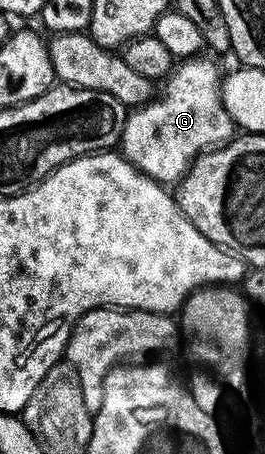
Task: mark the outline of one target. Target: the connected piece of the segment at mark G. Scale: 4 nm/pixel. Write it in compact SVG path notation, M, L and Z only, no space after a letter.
M210 55L187 57L181 63L175 64L170 76L165 78L161 86L162 94L159 92L146 104L137 106L126 118L120 142L122 156L128 158L141 173L167 187L181 181L199 155L209 153L219 145L225 145L236 133L235 123L222 102L223 70L218 70L213 56L206 56Z

